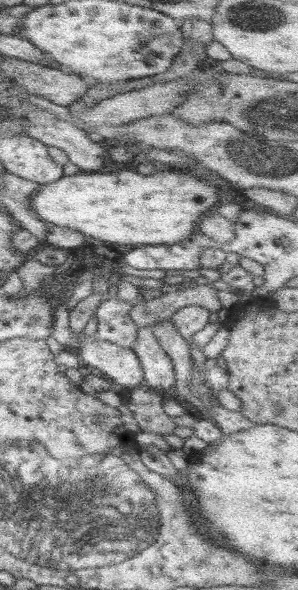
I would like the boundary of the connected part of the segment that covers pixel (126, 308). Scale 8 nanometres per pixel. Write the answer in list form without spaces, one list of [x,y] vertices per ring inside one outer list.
[[[119,297],[102,300],[95,314],[98,318],[95,336],[124,349],[132,349],[138,333],[138,326],[130,317],[132,305]]]

